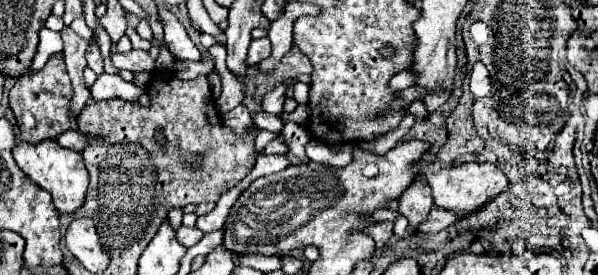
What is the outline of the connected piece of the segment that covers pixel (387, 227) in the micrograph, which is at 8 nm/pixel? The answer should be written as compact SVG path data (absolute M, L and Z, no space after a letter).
M382 221L382 223L376 223L374 227L370 227L368 231L368 235L376 241L376 249L374 251L378 251L378 249L382 249L386 243L388 243L388 239L390 239L390 235L392 235L392 229L394 229L394 223L390 223L390 221Z

